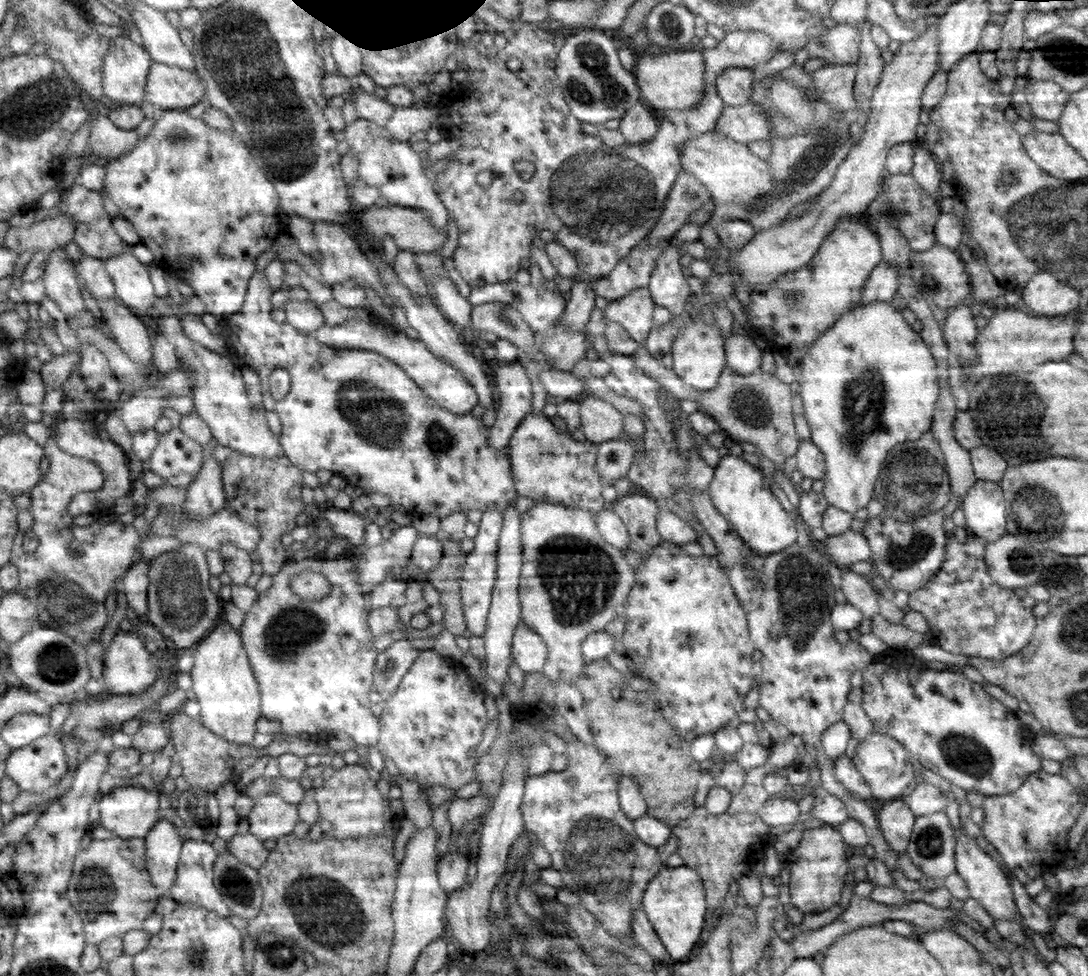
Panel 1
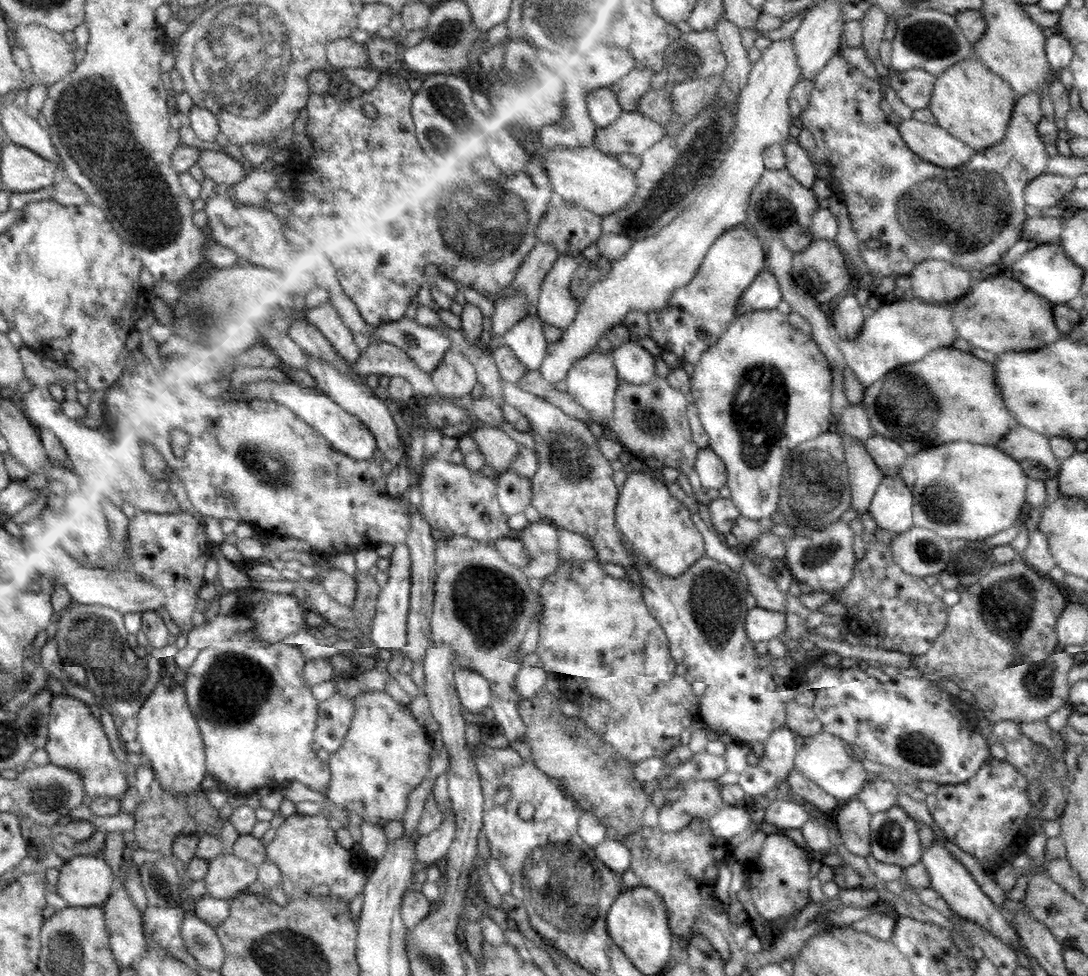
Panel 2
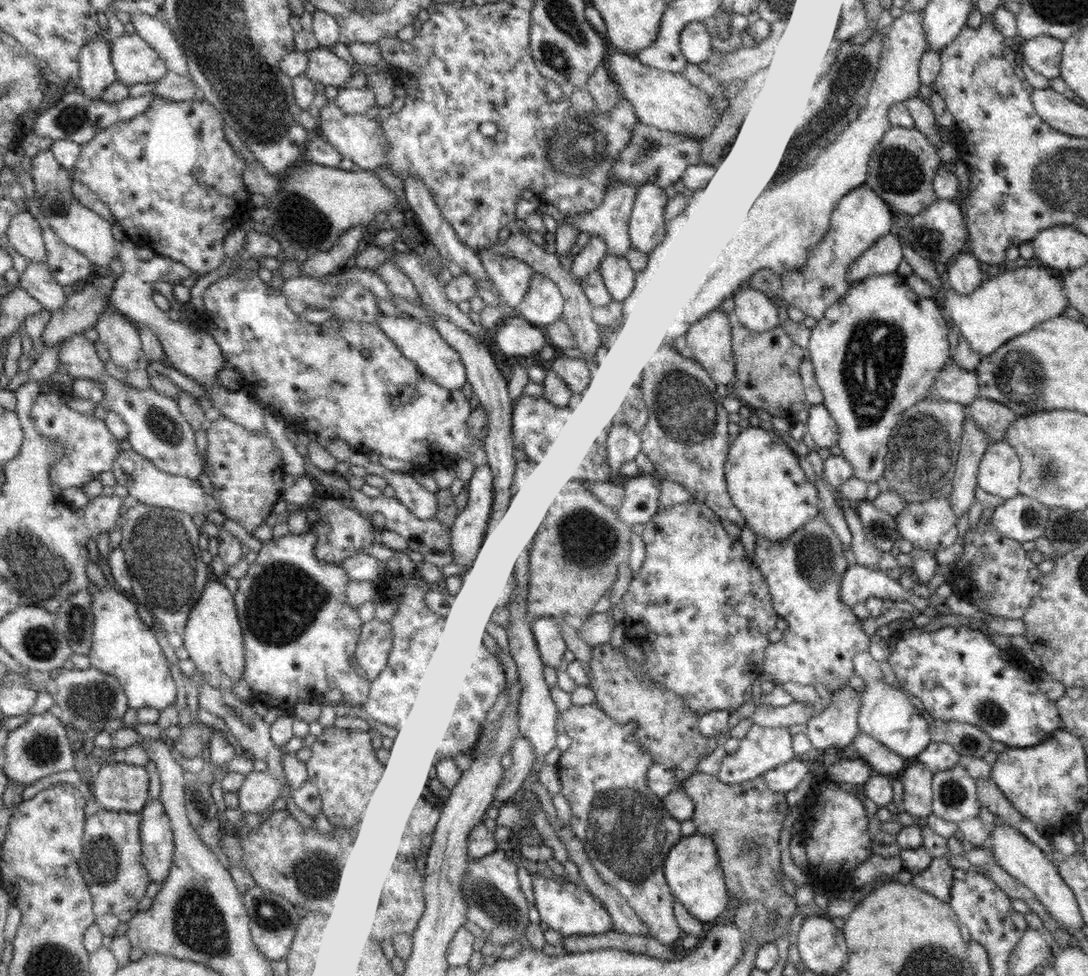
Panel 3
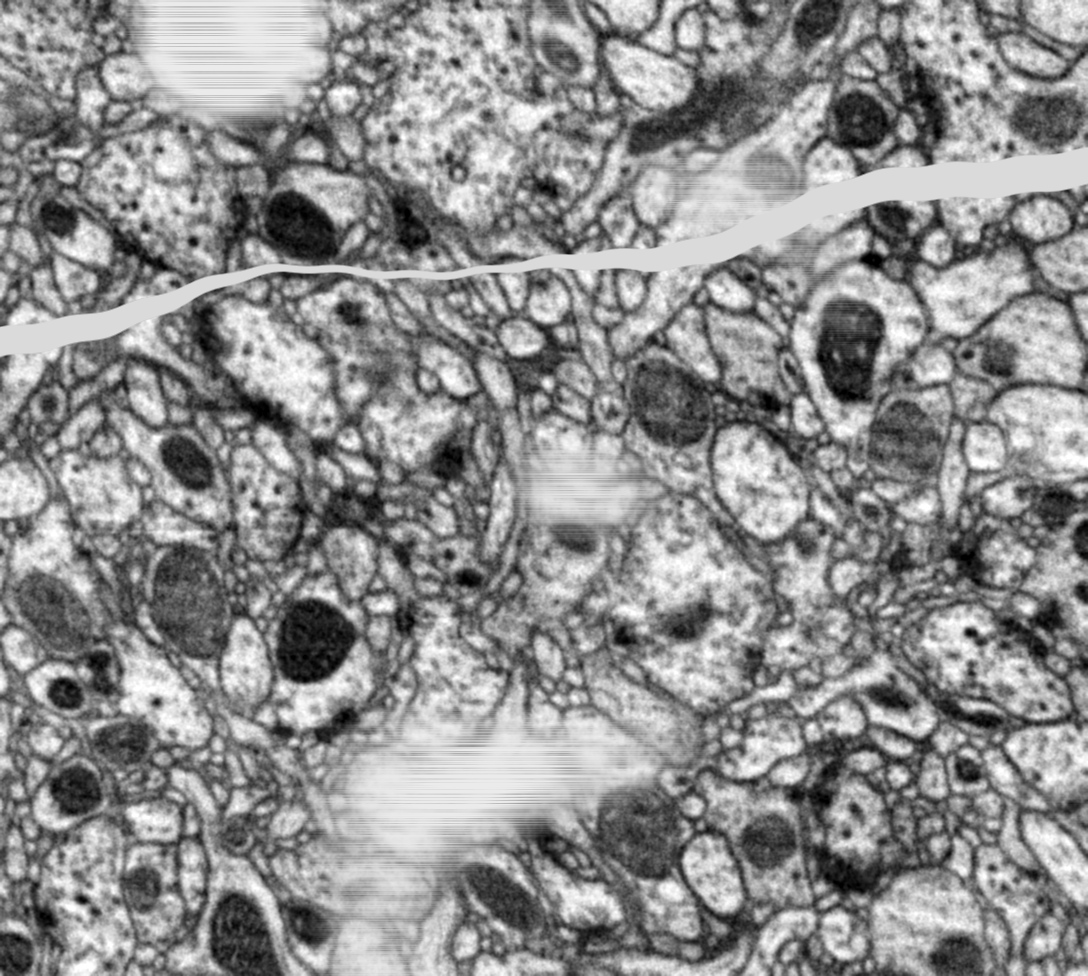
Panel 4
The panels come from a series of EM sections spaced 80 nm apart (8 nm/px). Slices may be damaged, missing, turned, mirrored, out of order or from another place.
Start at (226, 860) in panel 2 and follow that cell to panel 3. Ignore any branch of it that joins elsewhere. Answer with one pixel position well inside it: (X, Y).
(259, 791)

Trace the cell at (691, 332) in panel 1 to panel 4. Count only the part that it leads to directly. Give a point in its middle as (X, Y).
(685, 337)

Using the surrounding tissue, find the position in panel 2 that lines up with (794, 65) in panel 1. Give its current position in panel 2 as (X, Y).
(662, 78)

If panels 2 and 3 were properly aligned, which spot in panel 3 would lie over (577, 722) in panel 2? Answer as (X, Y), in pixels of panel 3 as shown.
(652, 669)

